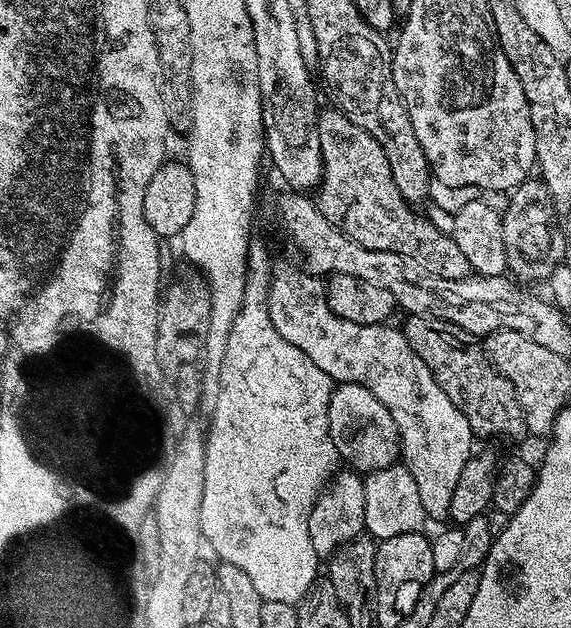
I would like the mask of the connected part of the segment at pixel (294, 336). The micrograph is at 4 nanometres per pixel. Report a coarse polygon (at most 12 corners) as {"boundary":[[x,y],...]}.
{"boundary":[[297,267],[269,280],[271,325],[391,413],[430,520],[474,454],[465,414],[404,330],[355,325]]}

